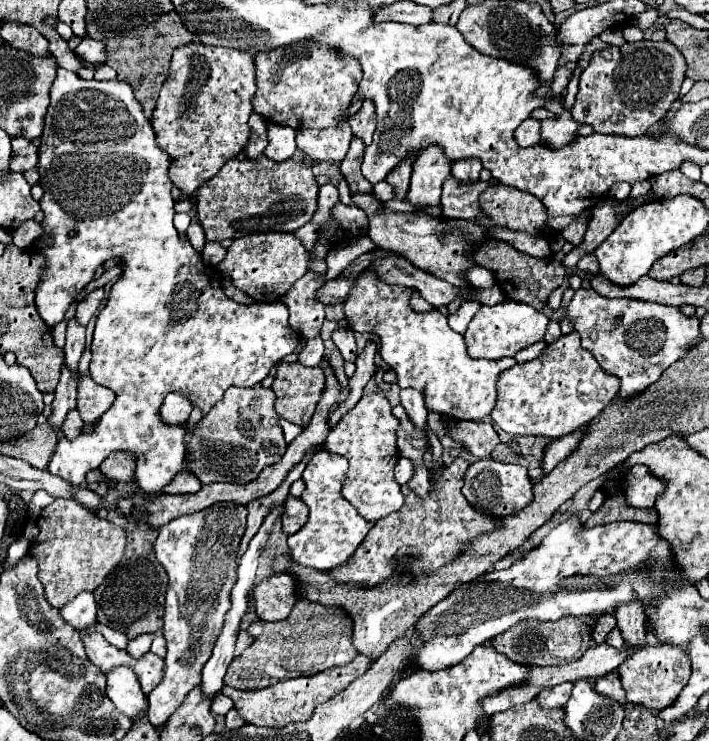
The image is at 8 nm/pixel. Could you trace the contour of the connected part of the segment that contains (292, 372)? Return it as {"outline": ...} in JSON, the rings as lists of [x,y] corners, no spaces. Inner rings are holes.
{"outline":[[[282,363],[272,389],[278,397],[274,405],[276,413],[294,425],[306,427],[324,389],[324,371],[322,367]]]}

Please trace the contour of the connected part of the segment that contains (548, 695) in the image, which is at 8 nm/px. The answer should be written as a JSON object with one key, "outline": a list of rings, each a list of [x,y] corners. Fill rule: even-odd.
{"outline":[[[560,683],[556,687],[550,689],[542,689],[542,693],[538,693],[538,697],[534,697],[538,701],[538,705],[542,705],[544,709],[554,709],[554,707],[564,707],[566,701],[570,699],[570,693],[574,689],[574,683]]]}

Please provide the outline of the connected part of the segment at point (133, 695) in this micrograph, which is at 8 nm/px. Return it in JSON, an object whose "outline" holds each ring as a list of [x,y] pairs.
{"outline":[[[116,667],[108,675],[108,697],[122,715],[138,721],[148,709],[148,699],[140,689],[138,677],[128,667]]]}

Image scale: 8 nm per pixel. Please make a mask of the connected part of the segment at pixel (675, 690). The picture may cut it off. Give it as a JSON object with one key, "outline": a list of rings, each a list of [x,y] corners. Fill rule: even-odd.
{"outline":[[[646,645],[646,649],[634,651],[620,667],[618,667],[622,687],[626,691],[626,699],[630,703],[644,705],[650,711],[662,711],[670,707],[686,687],[690,679],[690,659],[682,647],[674,645]]]}

